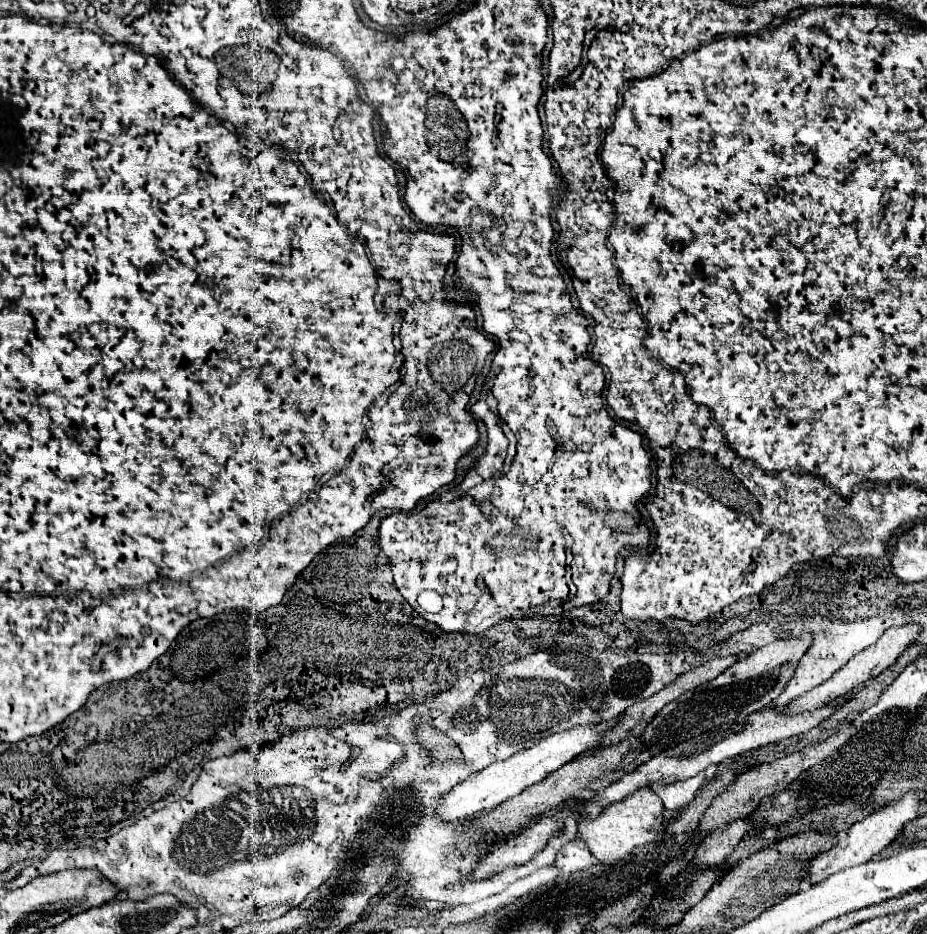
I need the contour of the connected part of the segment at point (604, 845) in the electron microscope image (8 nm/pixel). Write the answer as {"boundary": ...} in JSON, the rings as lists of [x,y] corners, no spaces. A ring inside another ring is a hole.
{"boundary":[[[639,790],[627,800],[621,800],[617,804],[611,804],[605,808],[595,820],[581,818],[577,822],[579,832],[583,834],[591,854],[605,866],[615,866],[627,858],[631,858],[633,850],[645,844],[655,842],[663,834],[663,824],[665,824],[665,806],[661,798],[653,790]]]}

